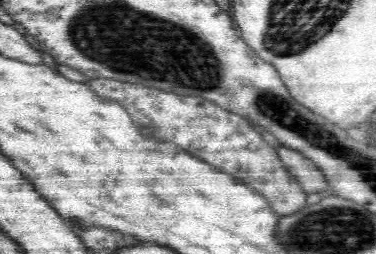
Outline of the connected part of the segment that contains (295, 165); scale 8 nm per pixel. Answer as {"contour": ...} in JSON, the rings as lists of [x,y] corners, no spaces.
{"contour":[[[280,146],[276,152],[279,153],[279,158],[283,160],[286,169],[292,173],[305,191],[328,193],[330,189],[324,180],[323,171],[311,159],[288,146]]]}

